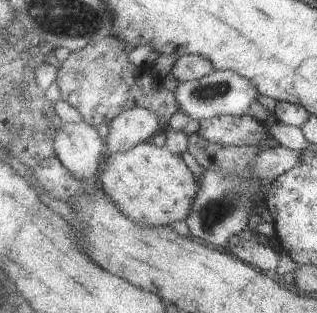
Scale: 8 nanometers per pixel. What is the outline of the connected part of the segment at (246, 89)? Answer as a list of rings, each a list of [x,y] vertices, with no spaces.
[[[215,70],[203,79],[179,83],[174,93],[181,111],[200,121],[221,116],[246,116],[250,107],[257,102],[257,95],[260,94],[250,79],[231,70]]]

